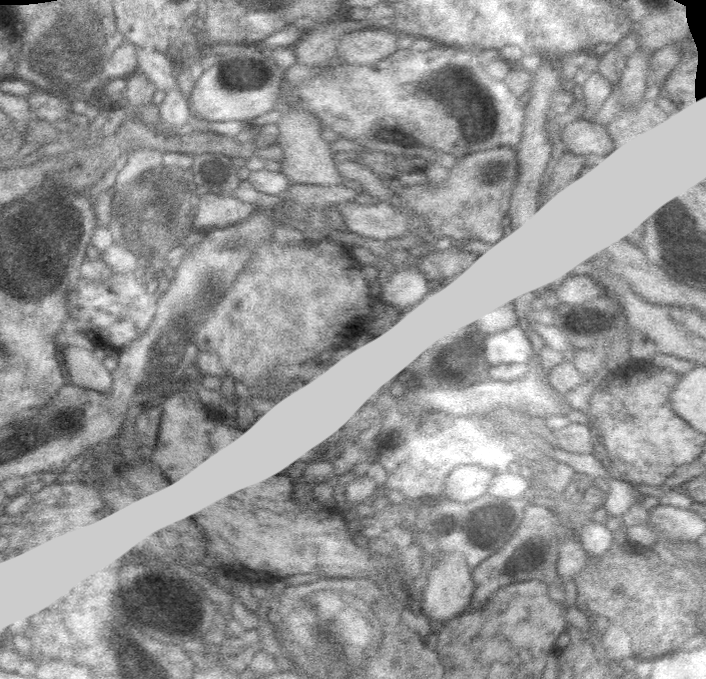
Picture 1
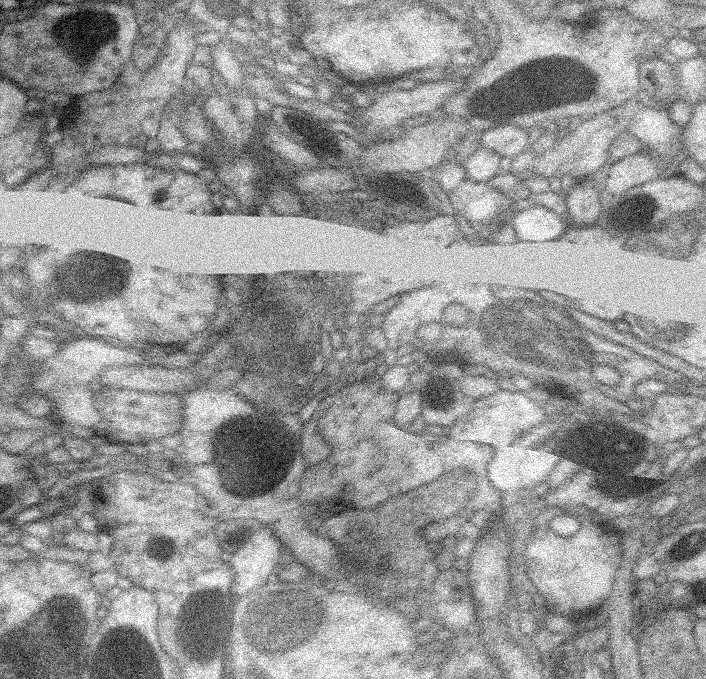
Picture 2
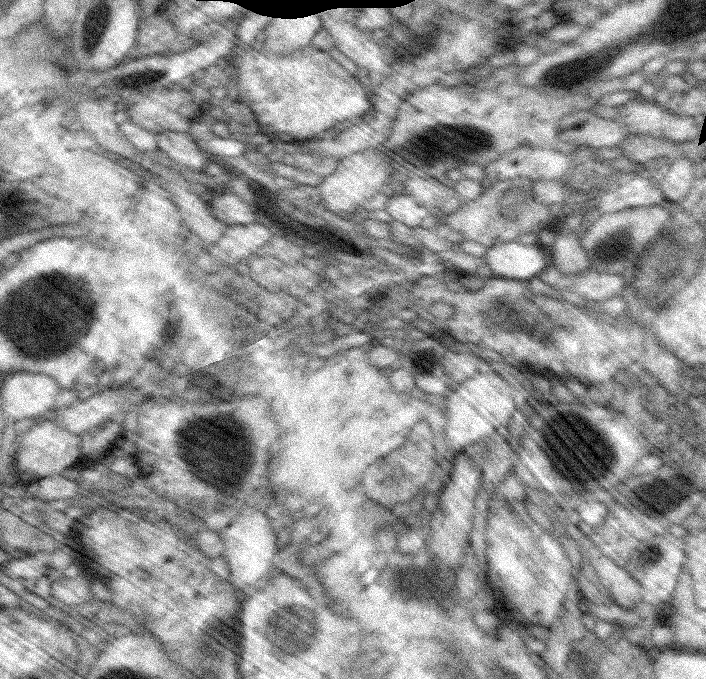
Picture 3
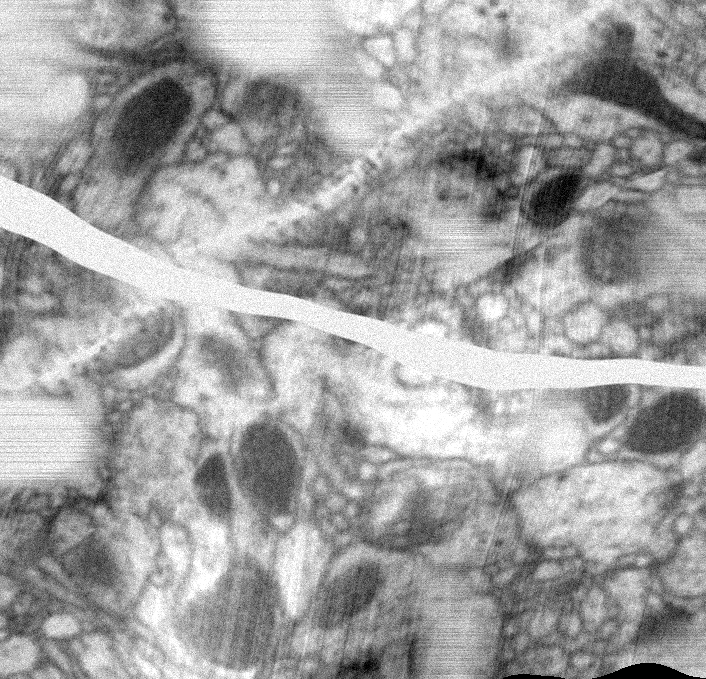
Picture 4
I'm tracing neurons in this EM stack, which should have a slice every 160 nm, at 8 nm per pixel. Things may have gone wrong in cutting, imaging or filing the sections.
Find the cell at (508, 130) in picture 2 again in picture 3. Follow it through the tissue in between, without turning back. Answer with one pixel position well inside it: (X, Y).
(438, 200)

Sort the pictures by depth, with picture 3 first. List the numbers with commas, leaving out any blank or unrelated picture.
3, 2, 4, 1

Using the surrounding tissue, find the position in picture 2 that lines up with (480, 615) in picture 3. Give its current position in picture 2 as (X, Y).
(527, 607)

